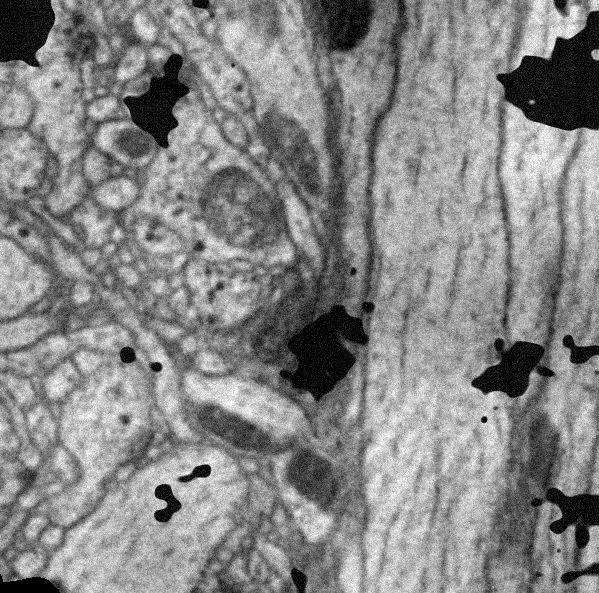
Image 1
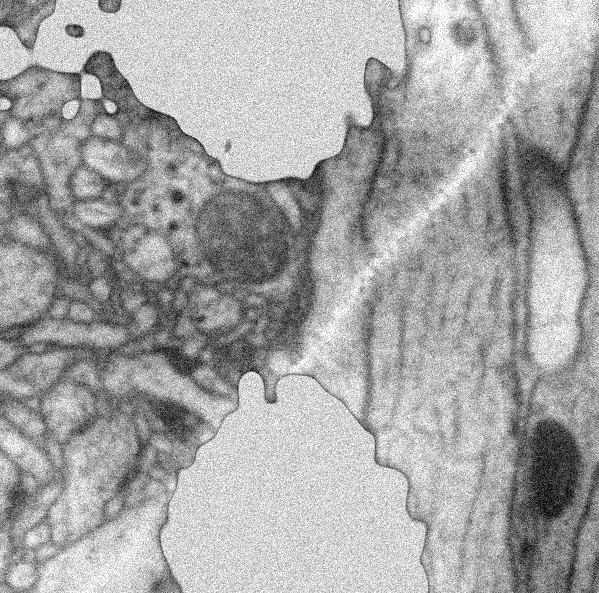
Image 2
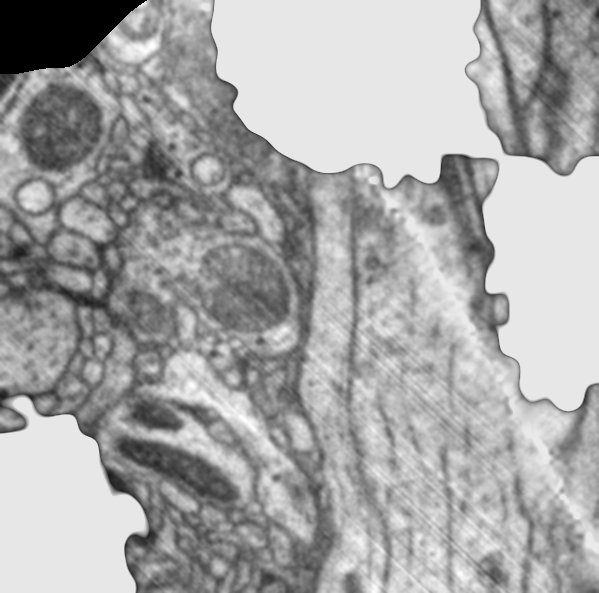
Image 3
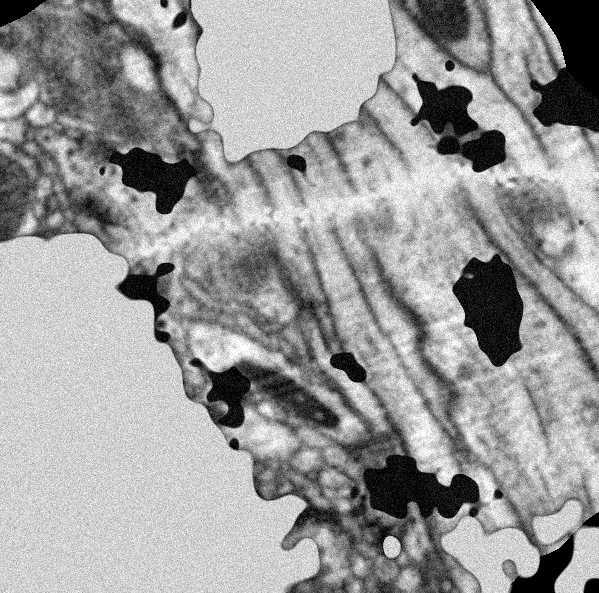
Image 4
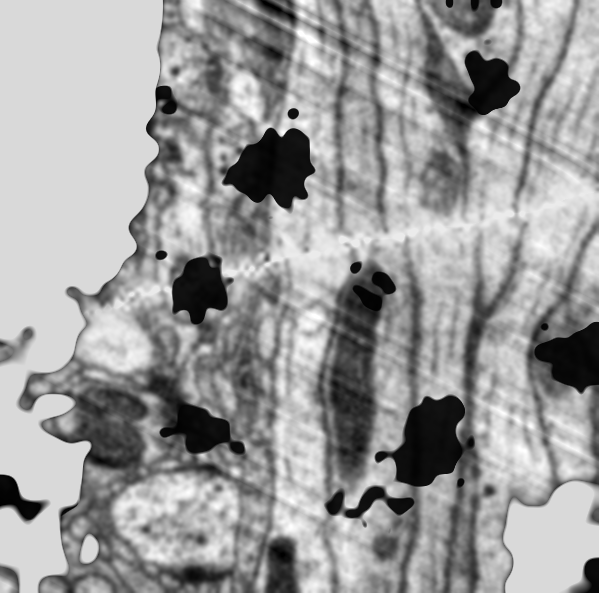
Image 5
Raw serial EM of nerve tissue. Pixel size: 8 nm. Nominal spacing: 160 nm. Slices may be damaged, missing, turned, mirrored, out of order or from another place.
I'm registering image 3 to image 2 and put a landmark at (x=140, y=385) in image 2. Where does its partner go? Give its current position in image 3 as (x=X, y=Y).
(x=157, y=445)

